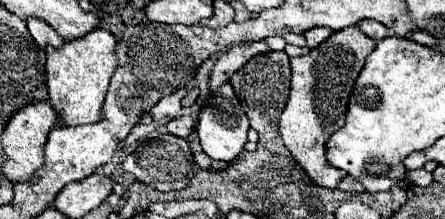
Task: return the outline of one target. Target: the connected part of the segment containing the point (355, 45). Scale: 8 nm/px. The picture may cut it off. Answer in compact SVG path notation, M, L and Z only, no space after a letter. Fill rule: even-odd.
M352 25L332 33L330 39L320 43L314 51L292 59L292 85L288 103L280 115L280 135L292 157L318 187L336 189L336 185L346 177L346 171L338 171L326 163L326 139L342 127L354 81L374 47L376 43Z

